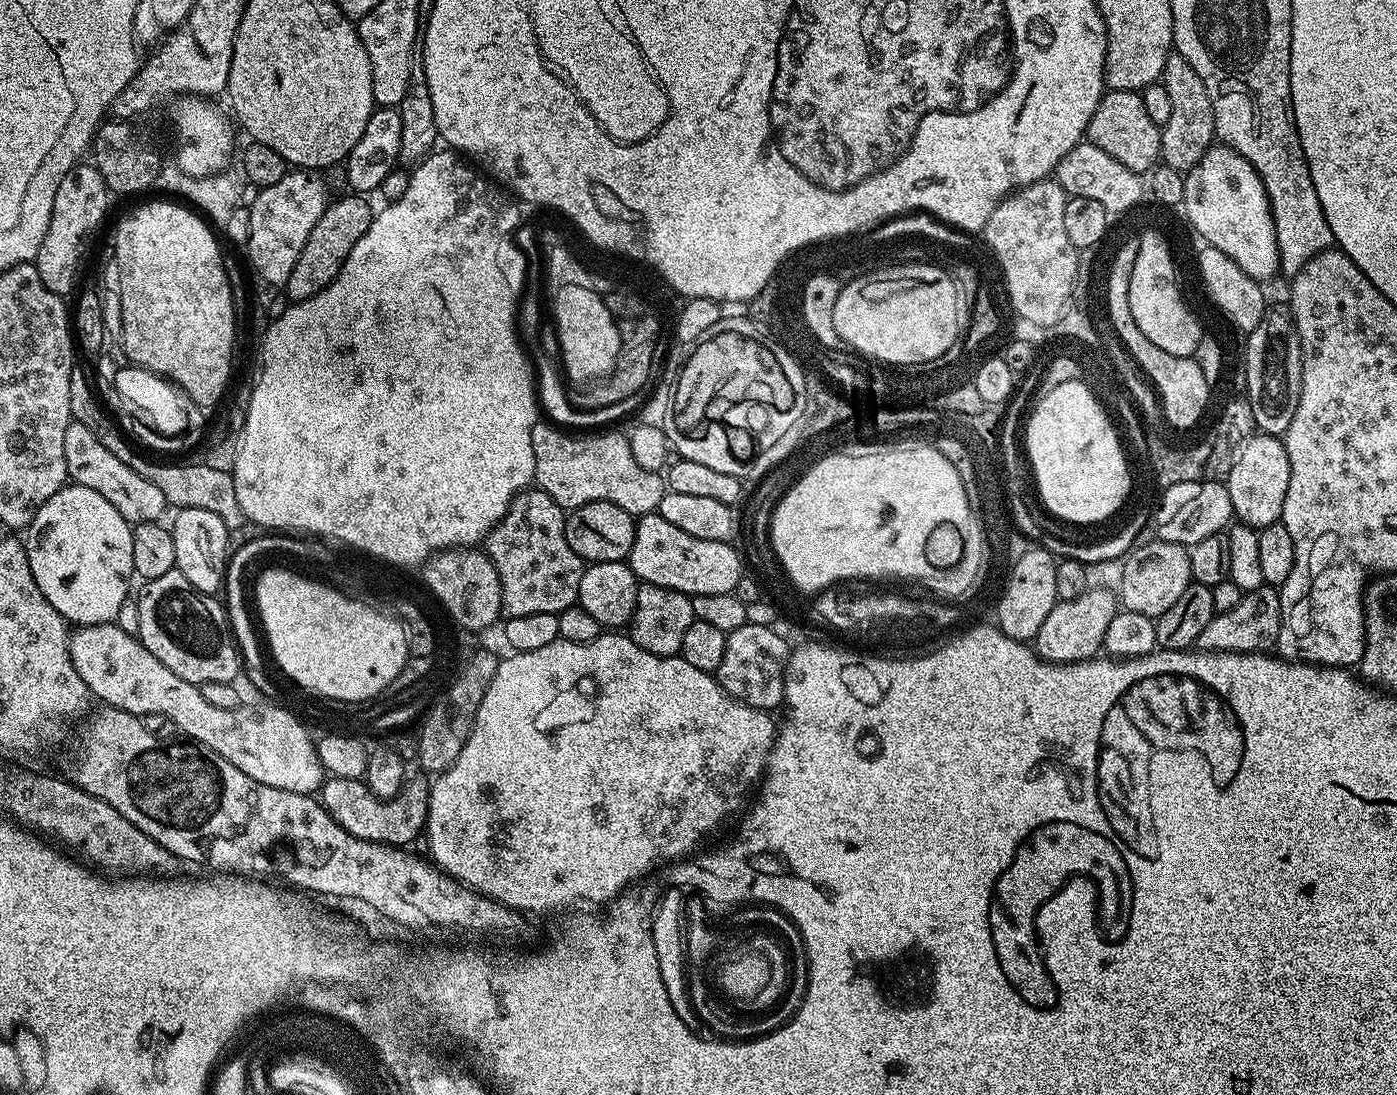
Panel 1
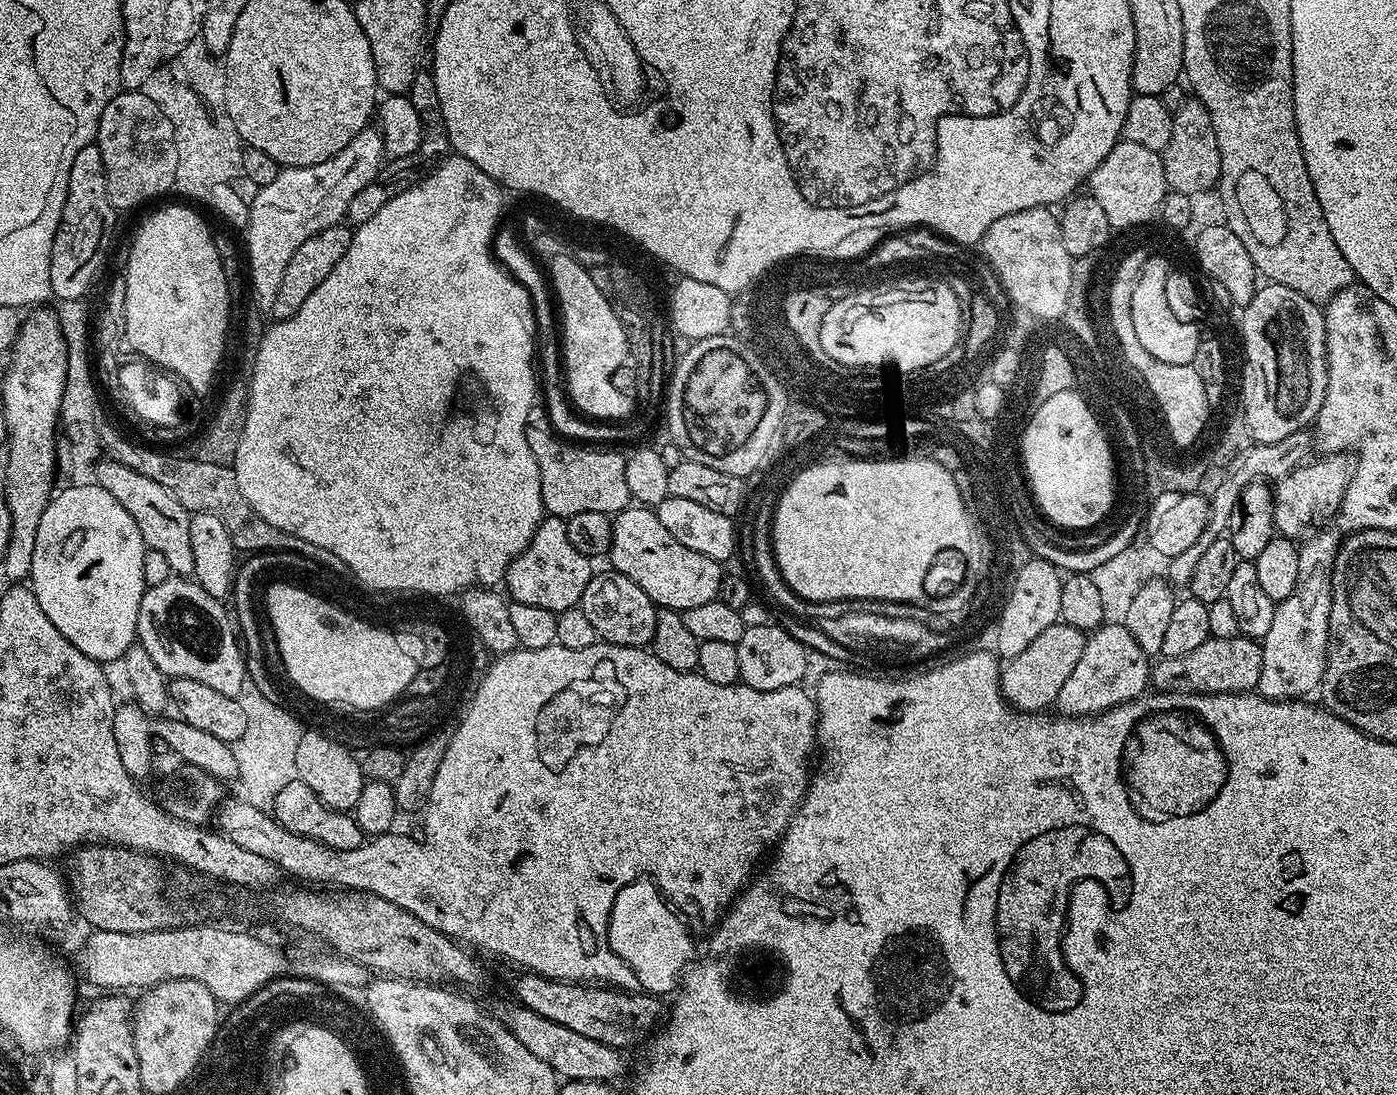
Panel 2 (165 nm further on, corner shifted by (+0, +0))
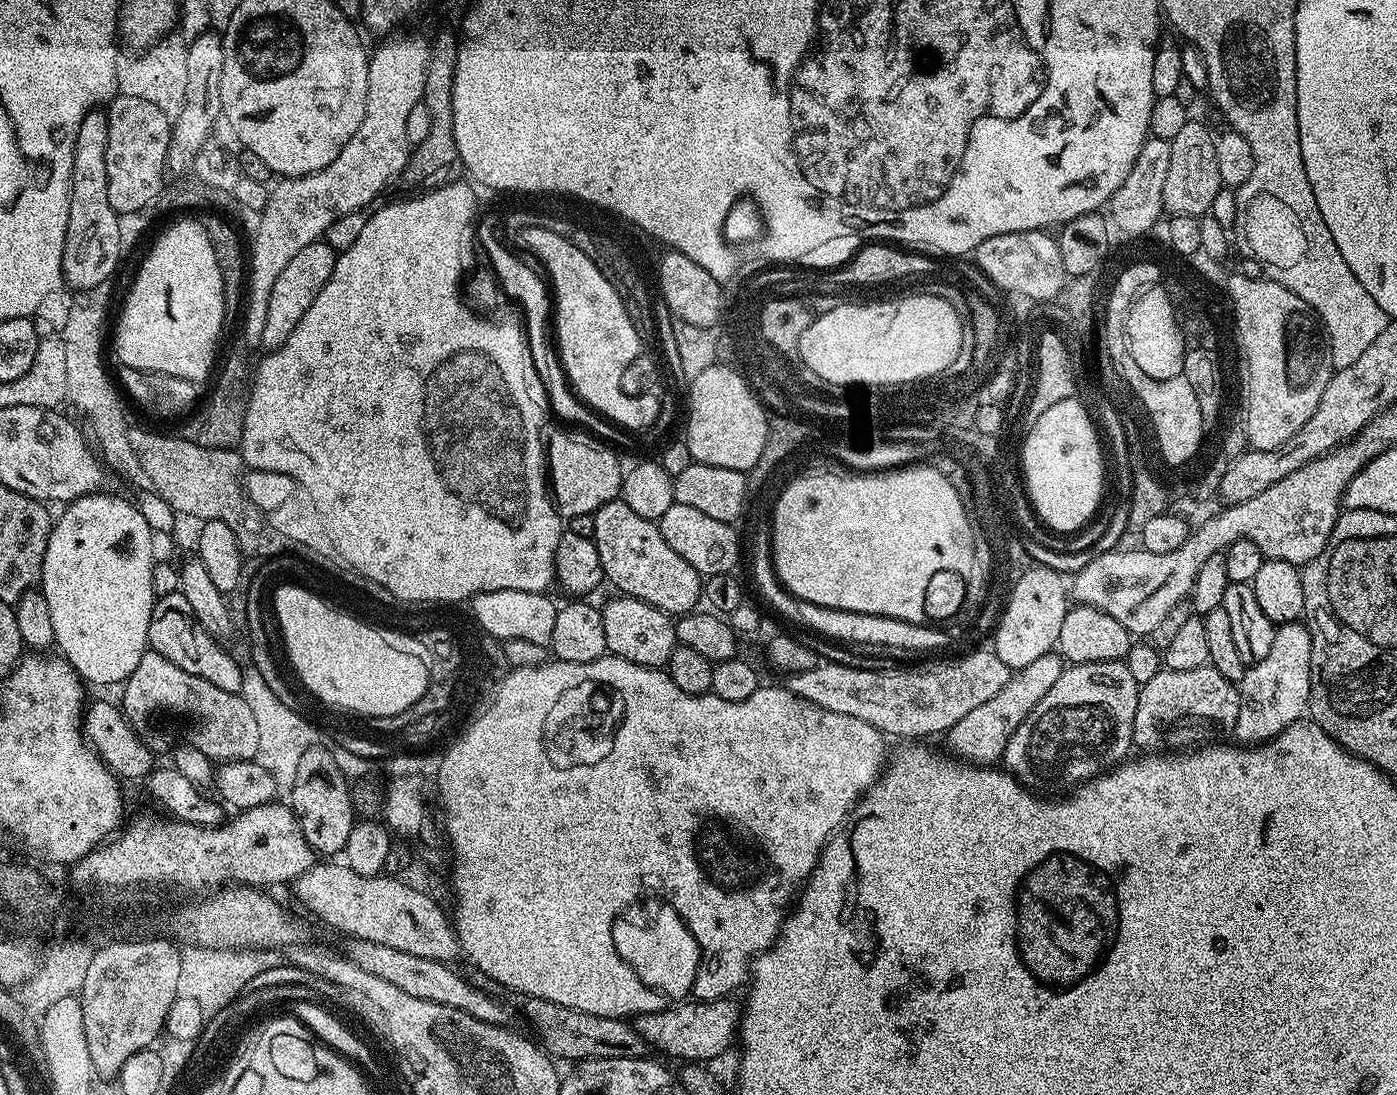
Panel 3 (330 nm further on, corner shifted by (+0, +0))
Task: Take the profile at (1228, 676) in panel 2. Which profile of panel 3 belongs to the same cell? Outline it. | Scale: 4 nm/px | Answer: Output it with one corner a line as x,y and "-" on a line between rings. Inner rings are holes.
1161,667
1150,682
1140,685
1138,710
1134,710
1133,745
1144,754
1160,754
1165,750
1188,750
1219,741
1235,729
1240,701
1239,687
1222,678
1216,668
1170,670

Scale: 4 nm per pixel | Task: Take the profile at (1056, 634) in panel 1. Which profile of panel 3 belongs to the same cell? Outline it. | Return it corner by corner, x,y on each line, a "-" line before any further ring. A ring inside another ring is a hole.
1050,651
1042,654
1042,658
1030,662
1030,666
1019,669
1009,678
1006,686
1002,686
1002,690
998,690
998,694
994,694
994,698
990,698
990,702
982,702
982,706
970,710
970,714
966,714
966,718
954,722
954,726
949,728
946,733
949,748
947,751
953,757
970,764
995,765
1003,757
1014,730
1018,730
1018,726
1022,726
1022,722
1026,722
1030,710
1034,710
1034,706
1038,706
1038,702
1042,702
1042,698
1046,698
1050,686
1054,686
1054,682
1058,682
1065,667
1065,661
1055,651

